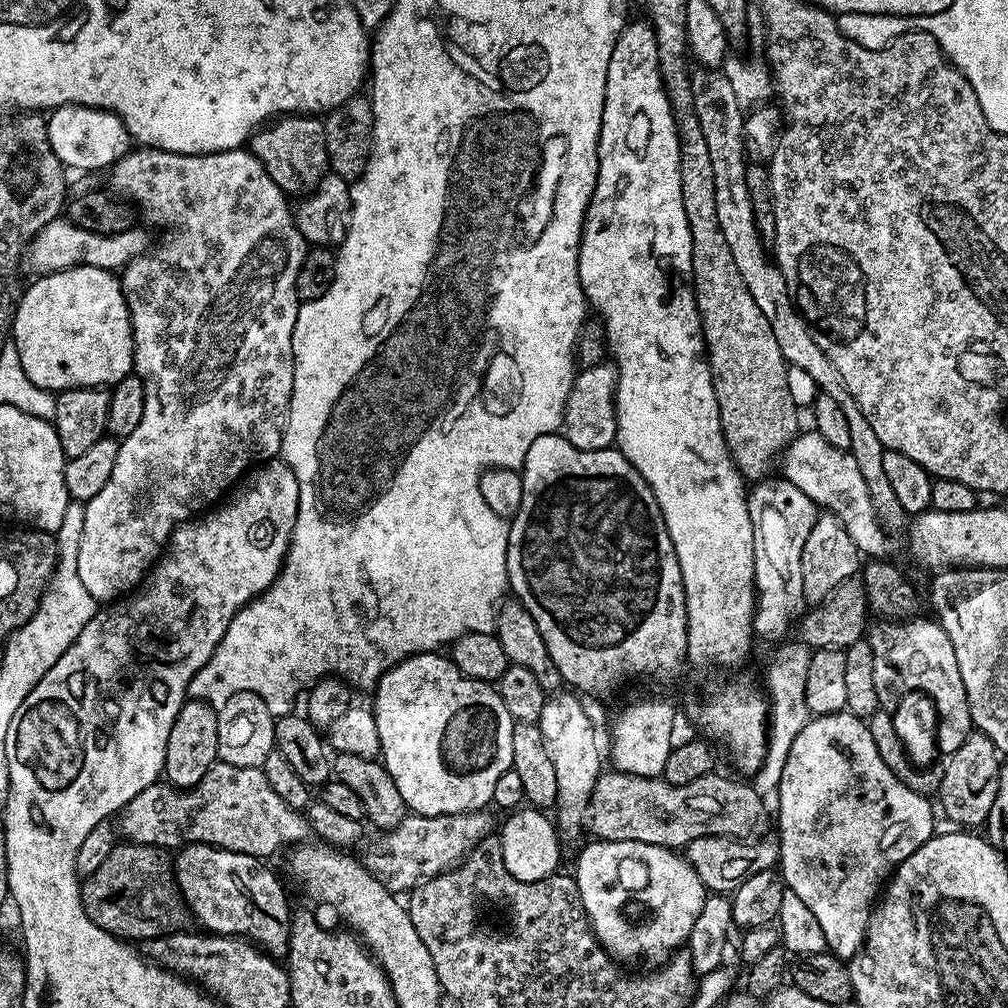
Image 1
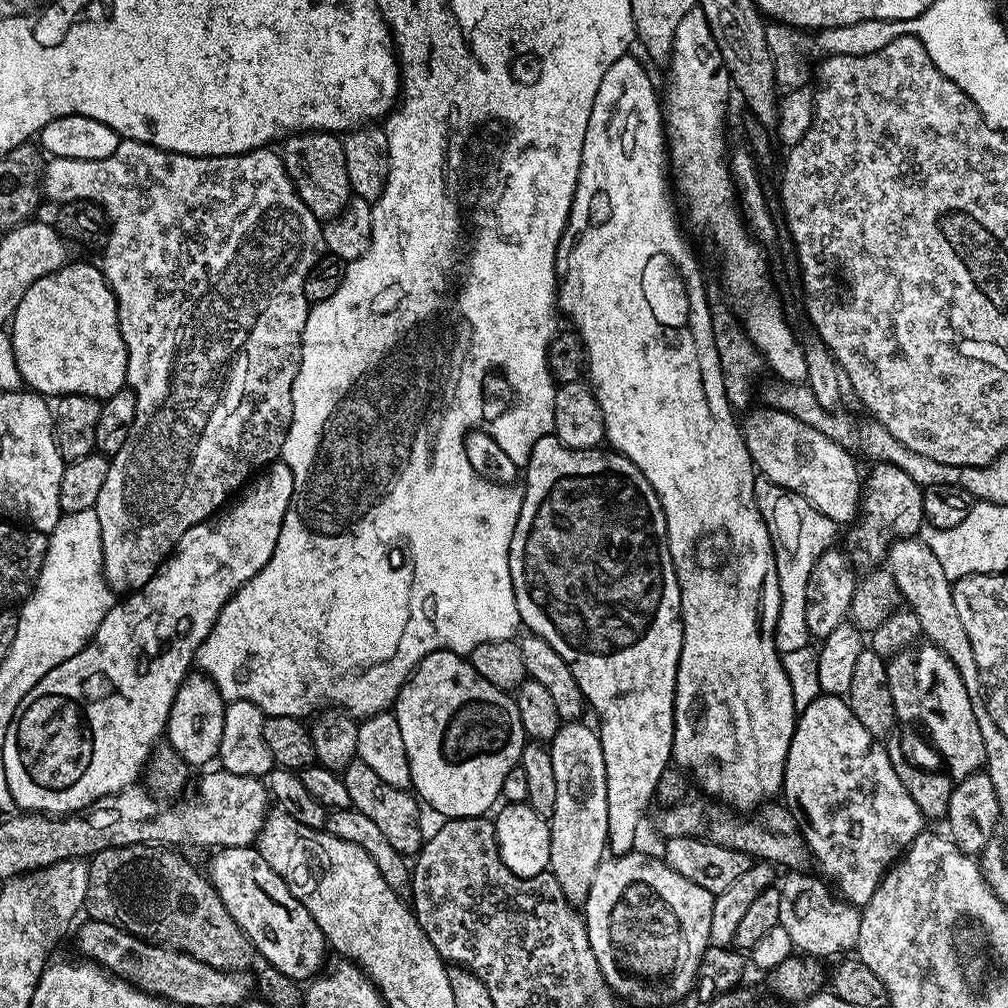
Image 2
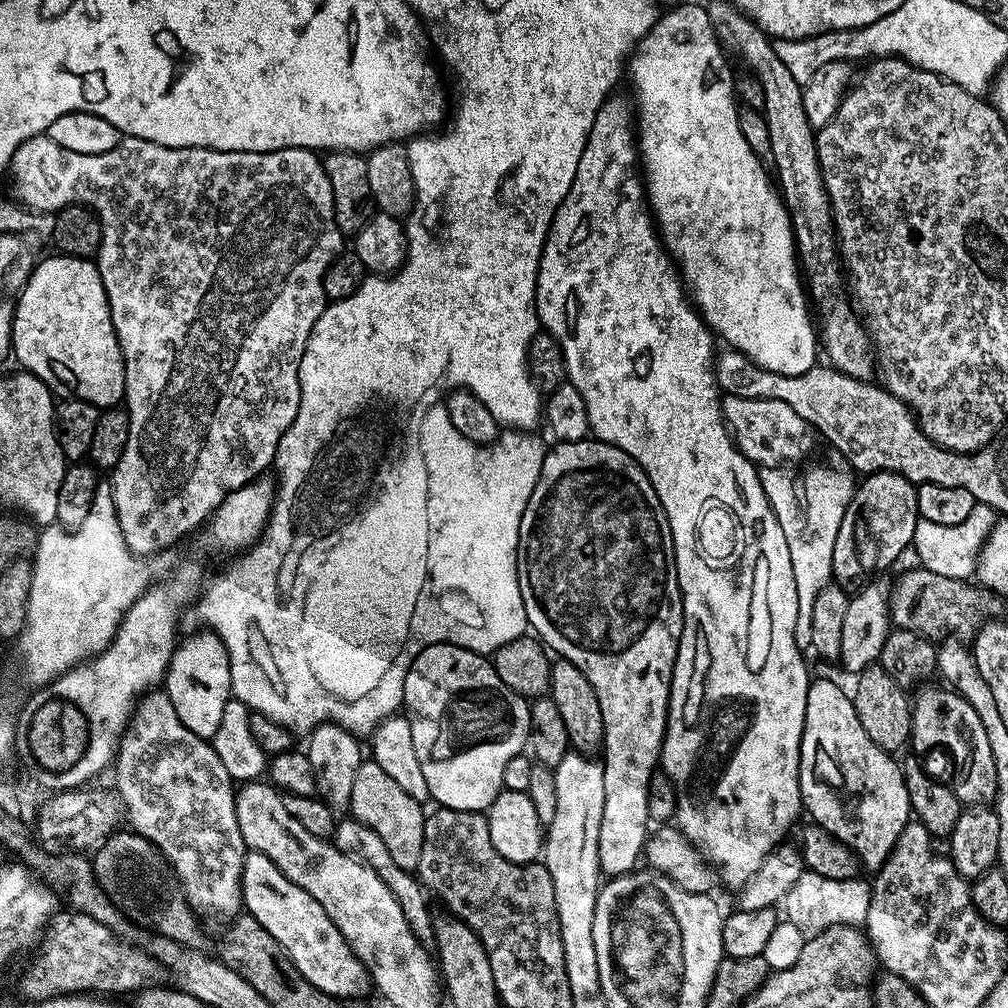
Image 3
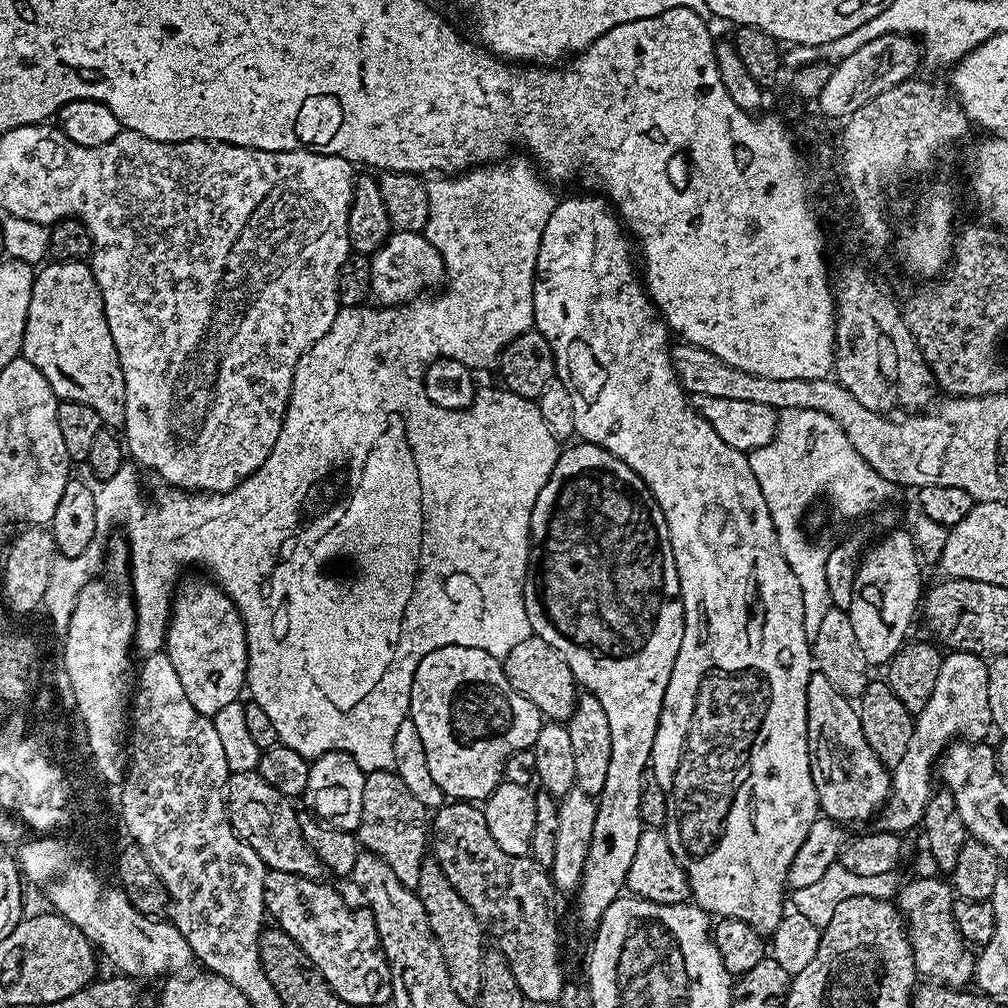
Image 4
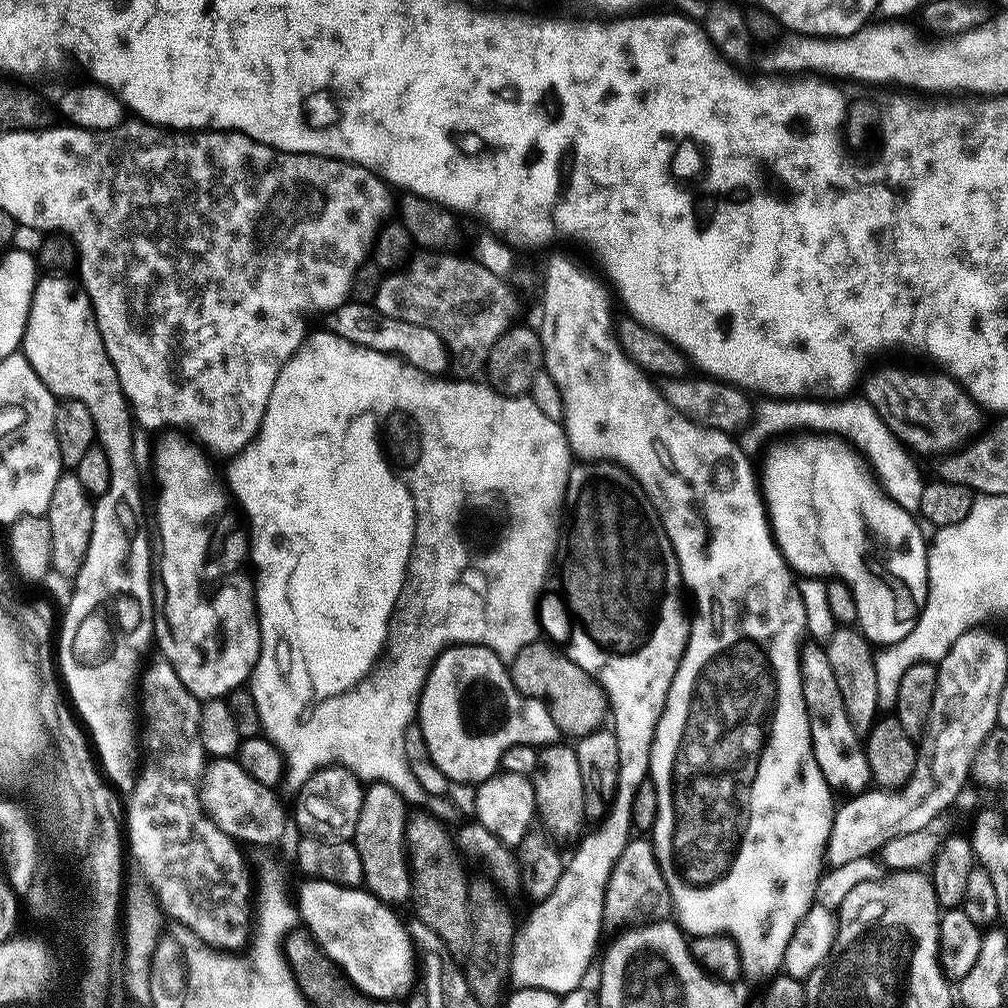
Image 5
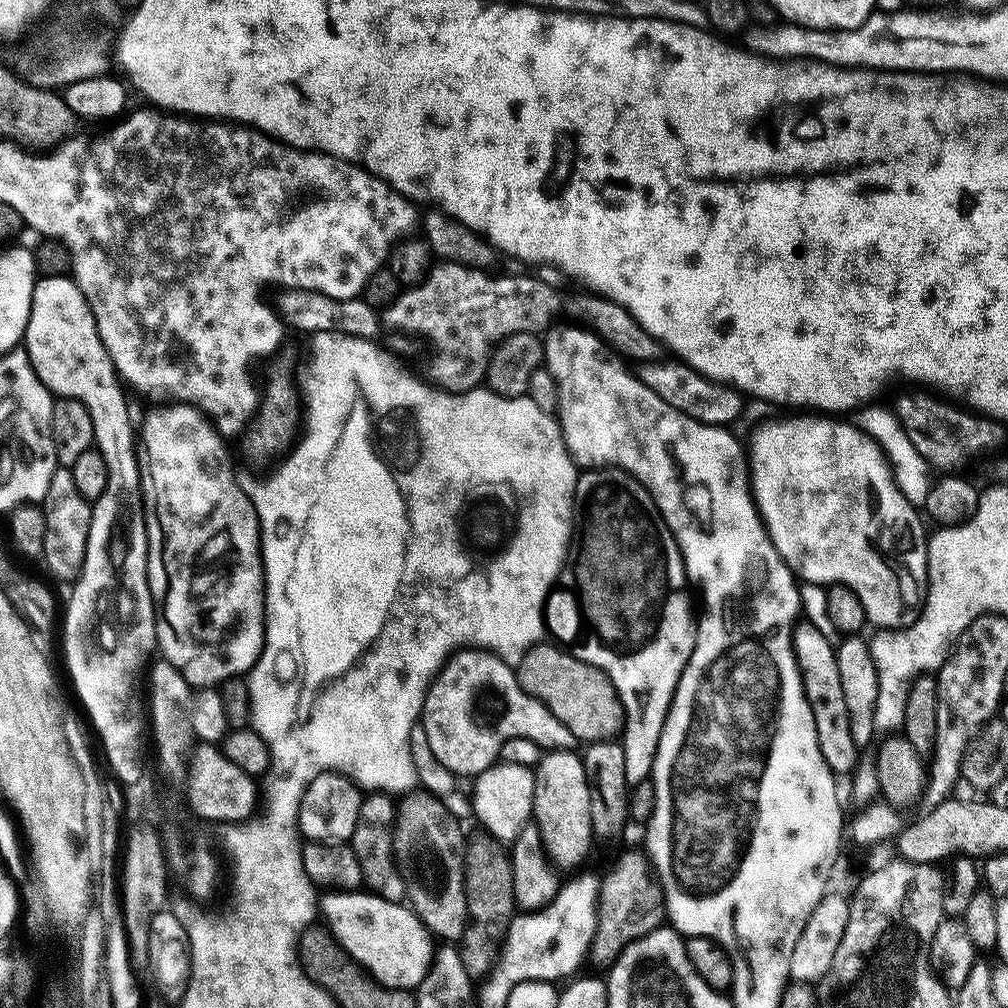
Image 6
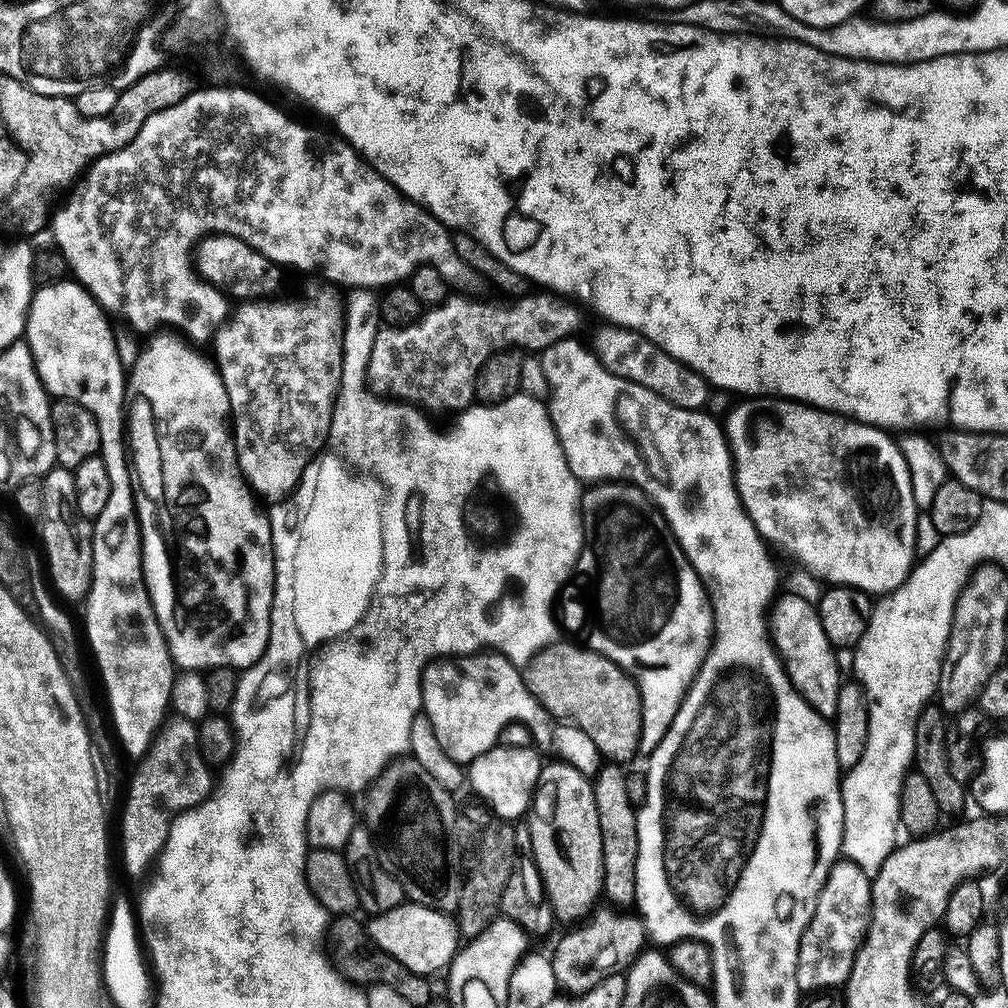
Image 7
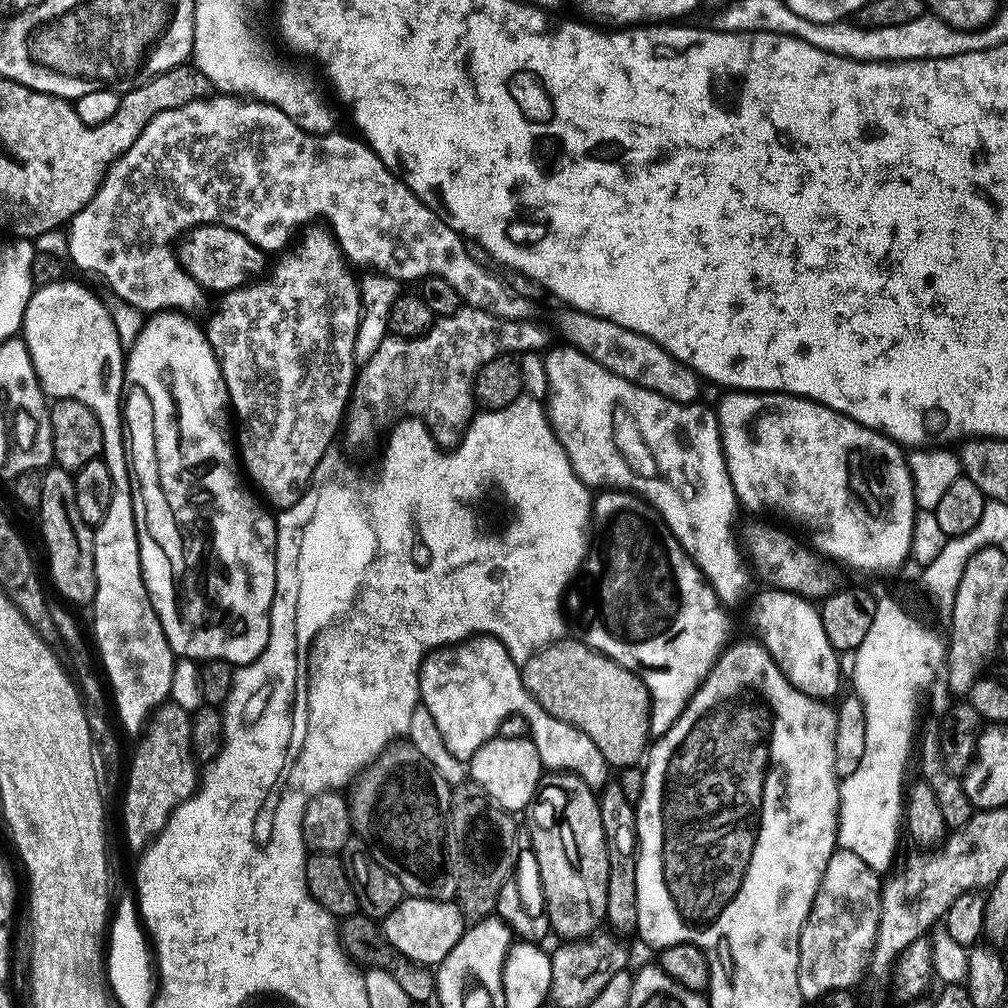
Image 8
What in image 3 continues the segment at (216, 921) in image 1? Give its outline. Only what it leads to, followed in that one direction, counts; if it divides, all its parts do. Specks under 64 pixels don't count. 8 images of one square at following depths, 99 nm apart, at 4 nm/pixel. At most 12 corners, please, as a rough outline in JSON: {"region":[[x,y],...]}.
{"region":[[266,854],[245,855],[247,915],[299,979],[348,1000],[370,977],[330,914]]}

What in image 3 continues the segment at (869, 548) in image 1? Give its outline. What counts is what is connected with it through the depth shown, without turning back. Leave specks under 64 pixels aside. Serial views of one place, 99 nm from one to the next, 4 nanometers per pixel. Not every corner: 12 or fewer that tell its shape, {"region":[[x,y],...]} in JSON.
{"region":[[725,395],[724,423],[757,466],[792,466],[818,441],[786,402]]}

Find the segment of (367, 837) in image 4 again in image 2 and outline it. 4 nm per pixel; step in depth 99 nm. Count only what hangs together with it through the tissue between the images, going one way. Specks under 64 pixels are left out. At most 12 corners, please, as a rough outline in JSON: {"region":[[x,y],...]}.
{"region":[[359,758],[343,768],[352,808],[405,858],[422,843],[411,791]]}

